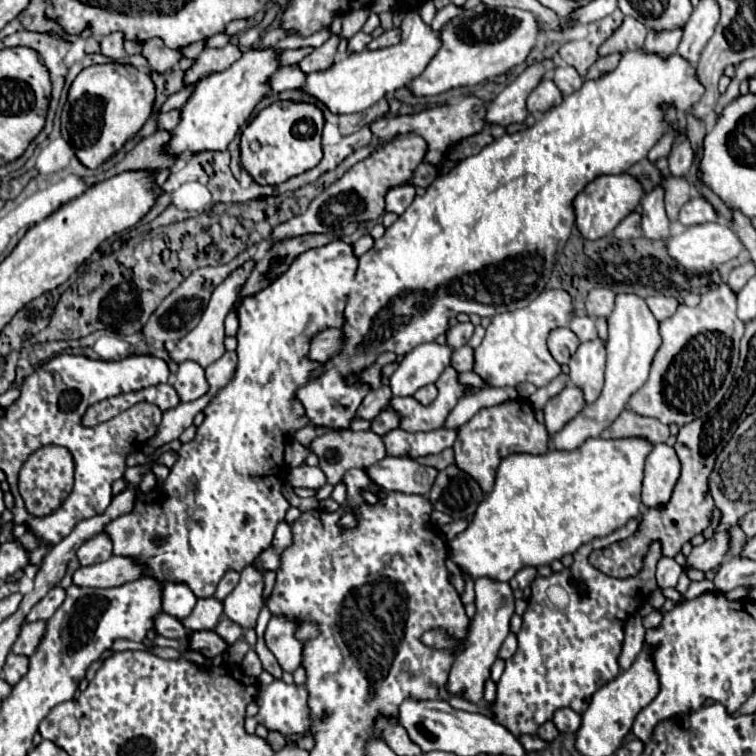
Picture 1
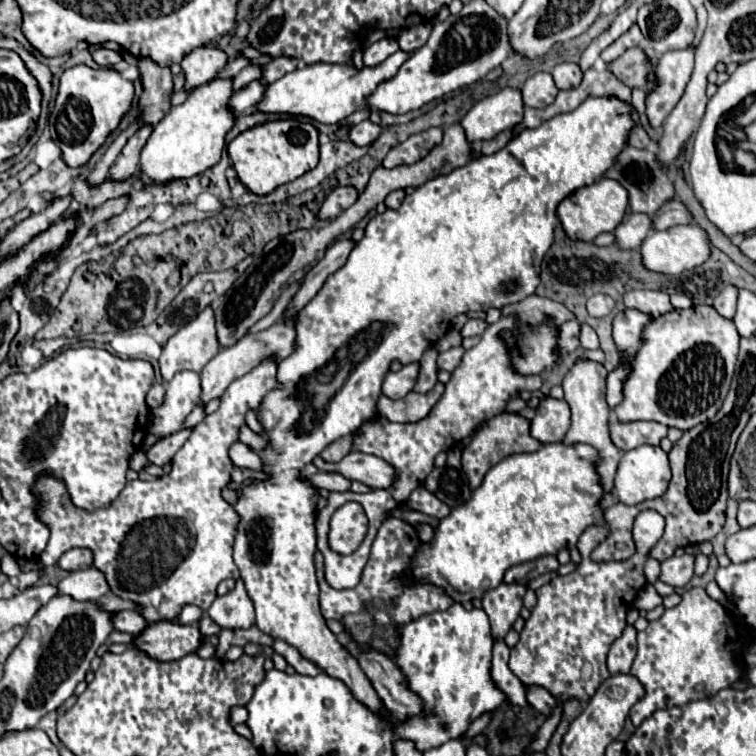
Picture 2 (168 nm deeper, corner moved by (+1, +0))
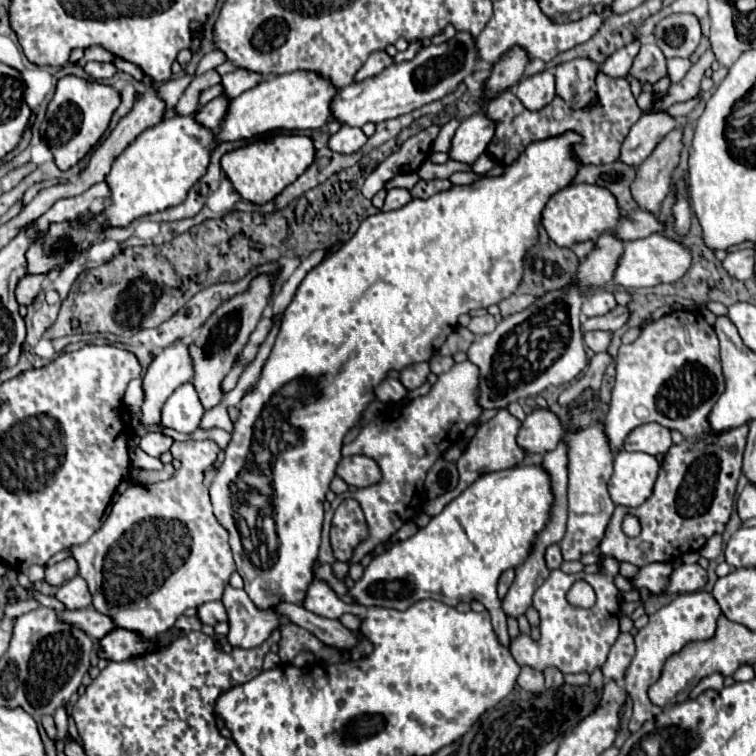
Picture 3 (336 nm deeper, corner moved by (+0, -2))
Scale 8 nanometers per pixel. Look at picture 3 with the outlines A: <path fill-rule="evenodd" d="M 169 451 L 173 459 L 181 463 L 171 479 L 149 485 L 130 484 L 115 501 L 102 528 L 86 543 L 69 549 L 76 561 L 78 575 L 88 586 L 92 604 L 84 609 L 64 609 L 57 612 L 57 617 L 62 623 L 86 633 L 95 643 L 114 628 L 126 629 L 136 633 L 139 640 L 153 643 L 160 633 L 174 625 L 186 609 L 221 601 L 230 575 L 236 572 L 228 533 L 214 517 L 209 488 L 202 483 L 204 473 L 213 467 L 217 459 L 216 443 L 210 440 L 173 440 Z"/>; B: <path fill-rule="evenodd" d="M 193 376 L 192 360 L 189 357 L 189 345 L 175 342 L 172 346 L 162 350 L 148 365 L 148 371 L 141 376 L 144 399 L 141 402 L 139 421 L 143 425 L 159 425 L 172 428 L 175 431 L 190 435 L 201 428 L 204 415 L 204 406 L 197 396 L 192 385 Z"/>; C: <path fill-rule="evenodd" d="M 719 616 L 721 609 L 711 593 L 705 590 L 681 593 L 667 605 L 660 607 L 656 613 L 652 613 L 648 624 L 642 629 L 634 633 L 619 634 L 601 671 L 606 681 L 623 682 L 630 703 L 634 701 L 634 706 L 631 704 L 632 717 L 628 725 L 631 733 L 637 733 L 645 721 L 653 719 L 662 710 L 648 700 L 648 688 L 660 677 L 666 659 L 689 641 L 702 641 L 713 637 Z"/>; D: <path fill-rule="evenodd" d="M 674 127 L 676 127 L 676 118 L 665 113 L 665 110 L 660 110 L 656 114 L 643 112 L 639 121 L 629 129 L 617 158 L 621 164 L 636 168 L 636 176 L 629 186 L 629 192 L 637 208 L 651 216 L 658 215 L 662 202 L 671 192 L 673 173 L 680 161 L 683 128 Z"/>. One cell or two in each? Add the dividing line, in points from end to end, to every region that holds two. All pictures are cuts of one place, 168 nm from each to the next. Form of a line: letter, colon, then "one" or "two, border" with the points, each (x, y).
A: two, border (91, 606), (98, 612), (103, 613), (115, 627)
B: two, border (190, 382), (181, 384), (165, 400), (160, 412), (161, 425)
C: two, border (634, 633), (632, 636), (634, 649), (623, 682)
D: two, border (674, 129), (653, 149), (636, 168)

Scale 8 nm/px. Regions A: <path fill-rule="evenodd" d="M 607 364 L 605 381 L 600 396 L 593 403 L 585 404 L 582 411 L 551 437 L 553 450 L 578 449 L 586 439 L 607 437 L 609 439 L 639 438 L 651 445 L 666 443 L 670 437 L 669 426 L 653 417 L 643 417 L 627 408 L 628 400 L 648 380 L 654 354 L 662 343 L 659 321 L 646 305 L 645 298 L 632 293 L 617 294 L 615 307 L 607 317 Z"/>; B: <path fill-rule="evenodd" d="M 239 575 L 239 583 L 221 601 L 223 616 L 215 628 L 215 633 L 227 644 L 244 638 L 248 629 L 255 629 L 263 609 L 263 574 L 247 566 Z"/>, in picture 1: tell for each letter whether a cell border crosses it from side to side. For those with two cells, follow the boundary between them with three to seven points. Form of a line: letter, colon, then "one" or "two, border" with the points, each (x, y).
A: two, border (626, 408), (606, 428), (603, 432), (604, 434)
B: two, border (223, 616), (225, 615), (236, 622), (245, 631)

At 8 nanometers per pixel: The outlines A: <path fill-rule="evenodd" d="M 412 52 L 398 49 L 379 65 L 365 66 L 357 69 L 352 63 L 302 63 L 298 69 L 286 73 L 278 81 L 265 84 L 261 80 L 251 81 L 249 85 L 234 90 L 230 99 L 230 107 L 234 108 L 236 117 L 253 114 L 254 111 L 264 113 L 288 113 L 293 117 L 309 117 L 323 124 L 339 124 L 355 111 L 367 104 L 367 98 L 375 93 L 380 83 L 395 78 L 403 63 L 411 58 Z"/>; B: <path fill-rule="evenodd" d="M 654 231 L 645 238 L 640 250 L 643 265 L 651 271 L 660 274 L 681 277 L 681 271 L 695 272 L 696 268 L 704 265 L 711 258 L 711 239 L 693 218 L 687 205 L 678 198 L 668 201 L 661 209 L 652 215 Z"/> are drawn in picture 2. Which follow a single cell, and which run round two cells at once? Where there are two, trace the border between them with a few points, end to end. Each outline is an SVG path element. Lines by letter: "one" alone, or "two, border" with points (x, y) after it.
A: two, border (268, 84), (262, 99), (255, 106), (257, 110)
B: two, border (694, 222), (674, 226), (654, 230)

